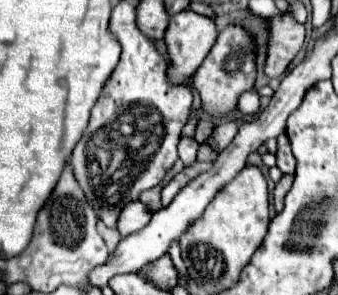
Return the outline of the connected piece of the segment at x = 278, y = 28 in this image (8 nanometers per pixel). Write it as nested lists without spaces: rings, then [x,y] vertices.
[[[277,16],[269,20],[269,54],[265,64],[265,74],[269,78],[281,78],[299,54],[305,42],[305,26],[299,24],[293,16]]]

